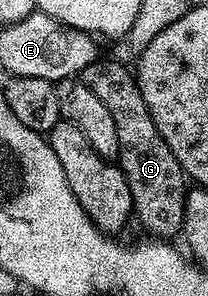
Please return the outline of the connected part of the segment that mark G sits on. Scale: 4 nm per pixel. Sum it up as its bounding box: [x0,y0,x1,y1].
[80,60,188,240]

